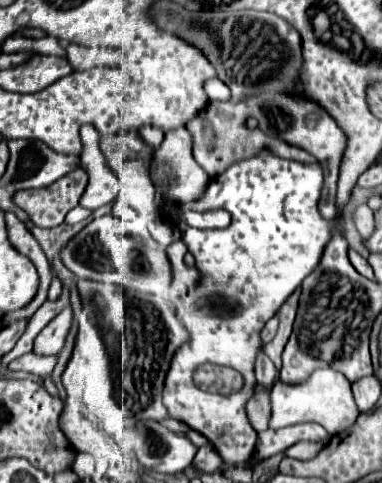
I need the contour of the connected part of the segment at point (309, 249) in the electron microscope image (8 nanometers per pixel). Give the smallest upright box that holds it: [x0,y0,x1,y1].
[163,150,341,464]

